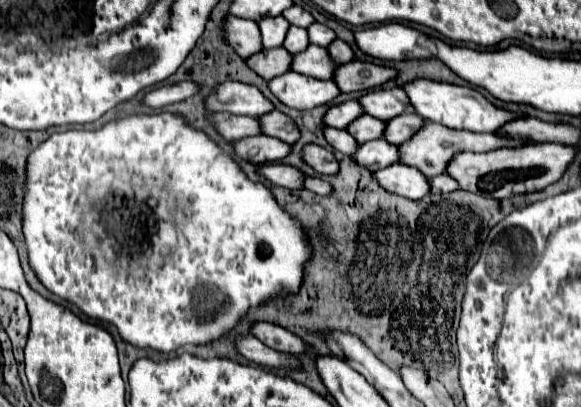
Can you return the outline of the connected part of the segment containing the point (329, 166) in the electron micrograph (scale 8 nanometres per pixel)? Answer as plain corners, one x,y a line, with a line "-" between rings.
306,145
304,159
308,165
312,165
318,173
324,173
324,175
334,175
340,169
334,153
326,151
324,147
318,147
318,145

